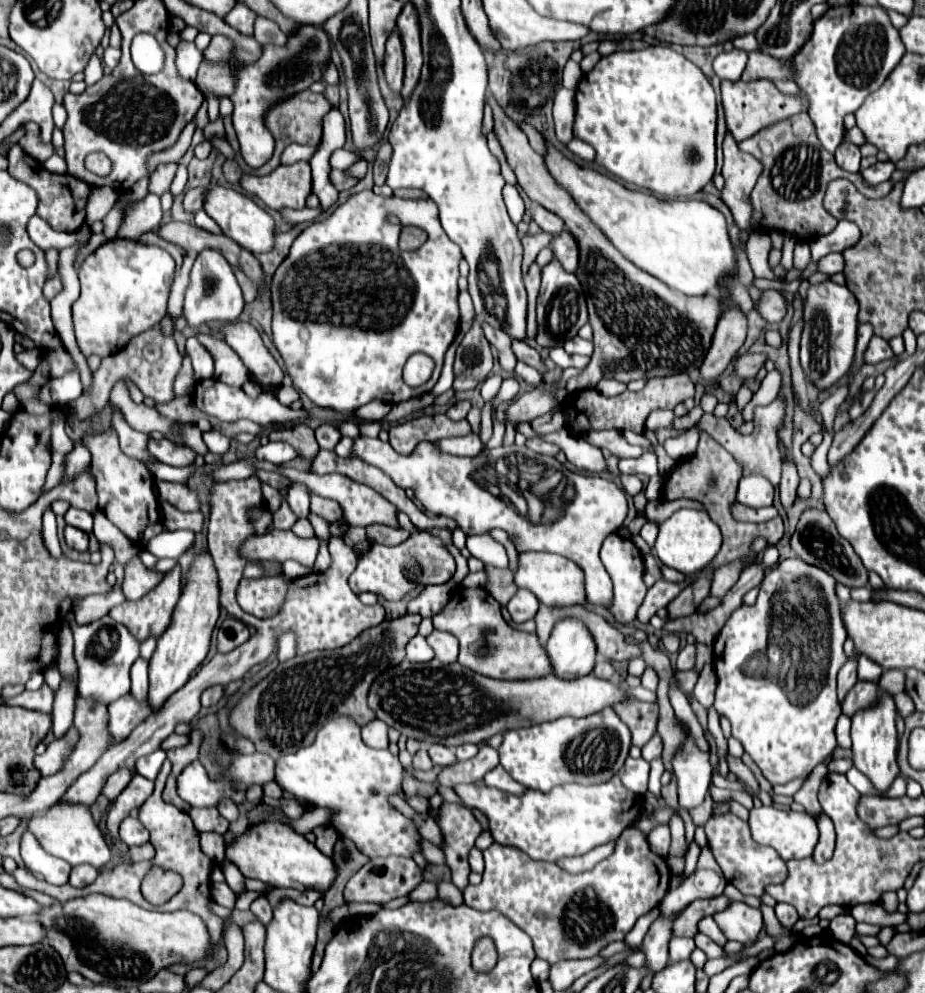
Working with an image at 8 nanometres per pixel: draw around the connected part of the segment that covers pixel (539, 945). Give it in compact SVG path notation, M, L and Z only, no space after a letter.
M625 829L625 833L621 833L621 837L615 841L615 851L607 859L599 861L591 871L583 871L577 875L559 869L555 863L533 861L521 849L501 843L493 843L491 847L487 847L483 851L483 857L485 857L483 881L479 885L467 885L463 889L465 905L481 911L489 909L501 911L533 939L537 957L545 959L547 963L557 963L561 959L595 957L607 943L621 941L633 929L635 921L641 915L647 915L661 905L671 879L665 861L665 885L659 885L661 857L649 849L647 835L639 829Z

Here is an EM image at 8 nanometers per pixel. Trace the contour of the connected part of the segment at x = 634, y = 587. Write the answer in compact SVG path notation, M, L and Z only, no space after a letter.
M611 533L605 539L603 547L601 547L601 561L603 561L609 577L613 579L613 599L611 599L609 607L607 607L607 611L619 623L629 625L629 623L635 621L637 609L641 607L641 603L645 599L645 591L647 591L647 587L643 583L643 571L645 571L645 567L643 567L643 555L641 555L641 551L635 547L635 543L631 539L621 537L617 533Z

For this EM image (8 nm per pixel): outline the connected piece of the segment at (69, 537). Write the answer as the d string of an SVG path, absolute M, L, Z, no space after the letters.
M65 527L65 543L75 551L87 551L87 535L81 529Z

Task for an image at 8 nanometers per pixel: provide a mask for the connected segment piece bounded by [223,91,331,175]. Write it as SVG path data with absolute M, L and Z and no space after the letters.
M301 91L301 93L295 93L293 97L287 97L285 101L281 103L275 103L273 109L269 109L269 113L265 115L265 125L267 129L273 133L273 139L275 139L275 151L273 151L273 157L261 167L261 169L253 169L249 165L245 165L243 157L241 157L241 151L239 151L239 143L237 143L237 137L235 137L235 131L233 131L233 125L231 125L231 117L223 117L225 121L225 131L227 131L227 141L229 145L233 147L235 151L235 161L239 163L239 167L243 169L243 173L249 173L249 175L267 175L271 173L275 167L279 167L279 155L281 151L291 145L291 143L303 143L303 145L317 145L321 141L321 127L323 127L323 115L331 111L331 105L327 103L327 99L319 93L311 93L311 91Z

